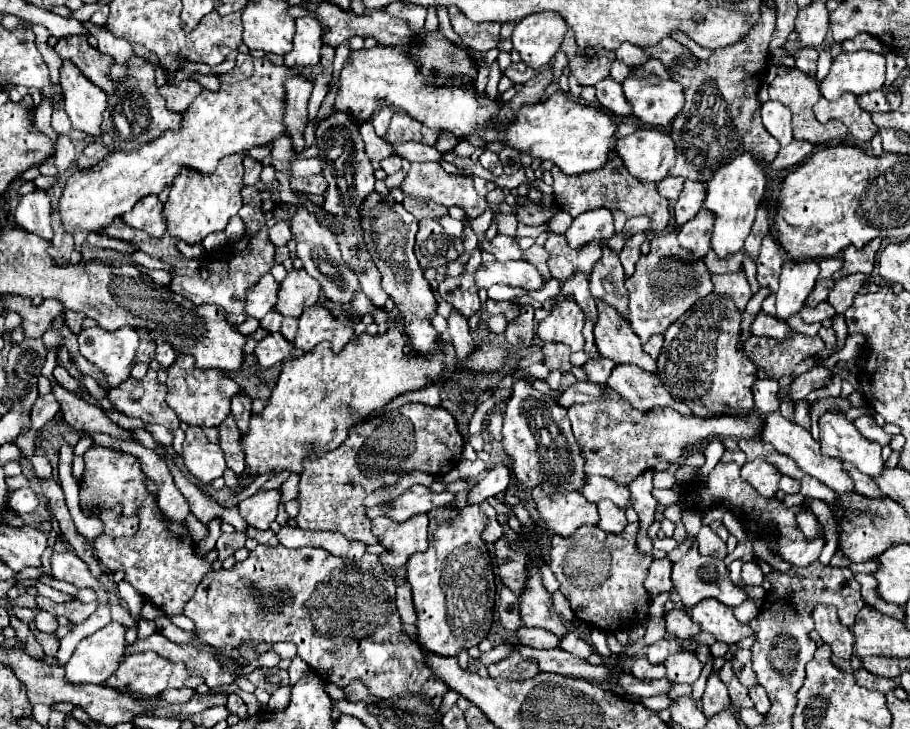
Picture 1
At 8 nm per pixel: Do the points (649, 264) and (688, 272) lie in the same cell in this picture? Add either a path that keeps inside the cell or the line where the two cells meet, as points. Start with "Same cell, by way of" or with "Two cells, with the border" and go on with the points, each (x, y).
Same cell, by way of (668, 264)

